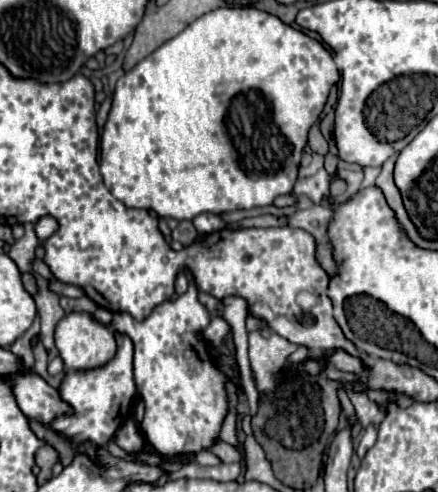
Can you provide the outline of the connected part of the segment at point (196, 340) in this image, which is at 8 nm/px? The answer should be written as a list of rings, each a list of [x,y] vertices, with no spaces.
[[[190,279],[188,291],[180,295],[176,301],[164,301],[158,305],[148,319],[142,323],[130,317],[128,313],[114,313],[114,329],[126,333],[132,343],[134,343],[134,381],[138,387],[138,393],[144,399],[146,405],[146,415],[144,421],[140,423],[140,431],[146,437],[146,443],[160,455],[190,455],[198,453],[202,449],[208,449],[220,433],[226,409],[228,409],[228,397],[226,397],[226,375],[218,371],[218,367],[212,363],[206,343],[202,339],[202,331],[208,325],[210,311],[200,305],[198,297],[198,287],[194,279]]]

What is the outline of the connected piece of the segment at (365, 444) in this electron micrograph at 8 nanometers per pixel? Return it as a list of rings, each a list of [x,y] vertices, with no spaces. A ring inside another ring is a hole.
[[[366,427],[366,433],[364,433],[364,437],[362,437],[362,441],[360,441],[358,449],[356,449],[358,457],[362,459],[362,457],[366,455],[366,451],[368,451],[374,443],[376,443],[376,429],[374,429],[374,427]]]

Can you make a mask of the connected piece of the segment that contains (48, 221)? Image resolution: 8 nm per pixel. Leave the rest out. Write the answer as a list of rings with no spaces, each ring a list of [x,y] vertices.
[[[42,217],[38,223],[36,223],[36,235],[44,241],[48,239],[52,233],[56,233],[58,229],[58,221],[54,217]]]

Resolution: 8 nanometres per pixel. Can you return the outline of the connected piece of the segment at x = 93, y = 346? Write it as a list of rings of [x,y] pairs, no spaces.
[[[68,313],[56,327],[56,347],[68,371],[90,371],[106,365],[116,353],[116,341],[112,329],[94,321],[90,313]]]

